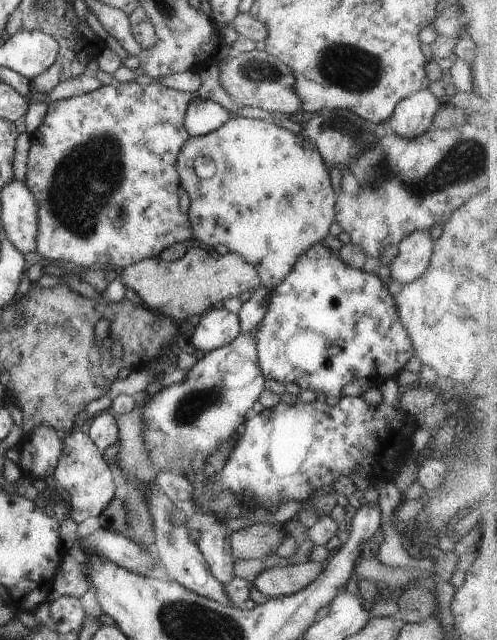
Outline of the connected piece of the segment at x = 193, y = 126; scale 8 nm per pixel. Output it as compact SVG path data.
M193 97L185 109L183 124L190 137L201 136L220 127L232 117L235 116L223 105L208 98Z

